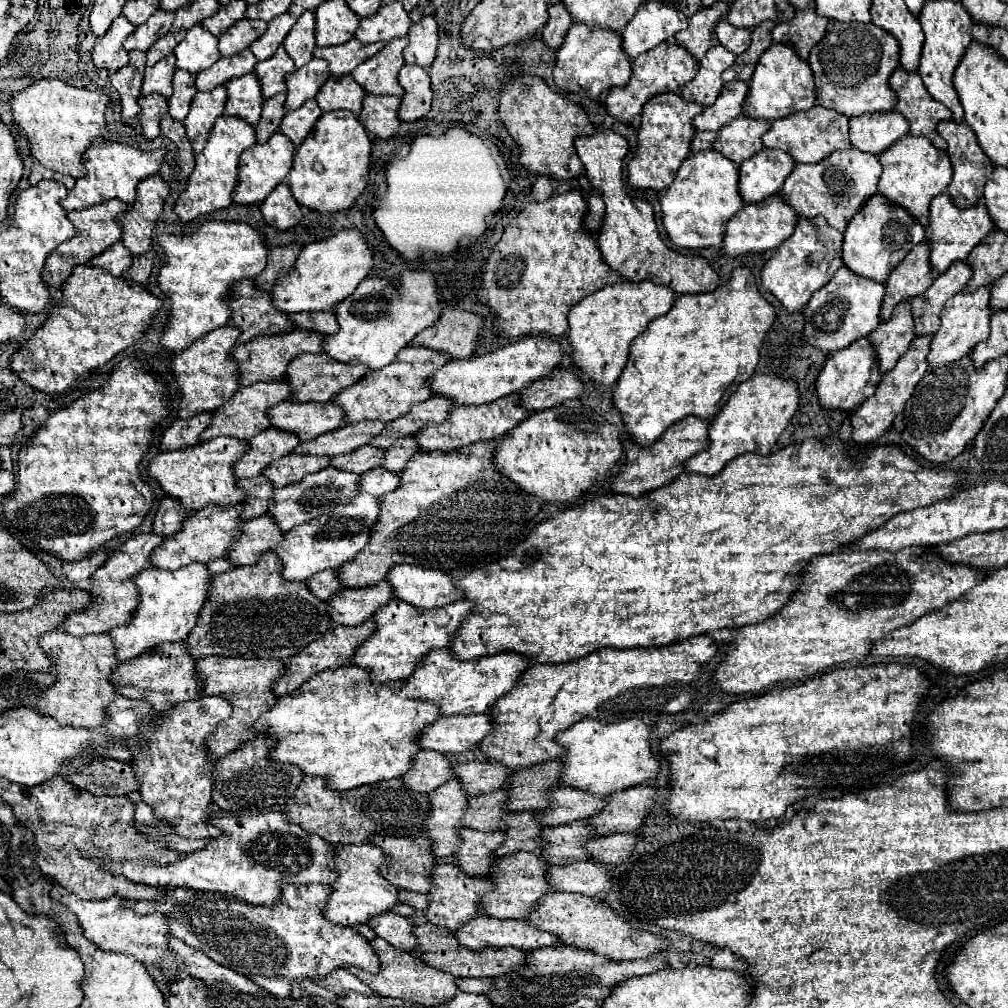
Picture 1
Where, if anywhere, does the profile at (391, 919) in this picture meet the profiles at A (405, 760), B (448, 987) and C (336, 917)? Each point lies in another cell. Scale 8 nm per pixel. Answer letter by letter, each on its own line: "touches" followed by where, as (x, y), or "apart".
A: apart
B: touches (394, 946)
C: touches (378, 914)

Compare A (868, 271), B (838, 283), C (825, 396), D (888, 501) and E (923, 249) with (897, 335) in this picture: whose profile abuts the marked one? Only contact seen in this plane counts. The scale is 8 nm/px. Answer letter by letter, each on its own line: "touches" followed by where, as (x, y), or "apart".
A: apart
B: touches (875, 329)
C: touches (875, 355)
D: apart
E: touches (893, 309)

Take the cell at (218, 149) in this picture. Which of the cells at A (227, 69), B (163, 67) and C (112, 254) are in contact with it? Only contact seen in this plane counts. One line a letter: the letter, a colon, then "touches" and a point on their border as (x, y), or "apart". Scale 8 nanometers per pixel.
A: apart
B: apart
C: apart

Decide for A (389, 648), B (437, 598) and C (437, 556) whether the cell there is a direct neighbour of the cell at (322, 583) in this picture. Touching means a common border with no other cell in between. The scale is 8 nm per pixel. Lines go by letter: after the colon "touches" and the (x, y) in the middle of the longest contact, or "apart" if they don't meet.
A: apart
B: apart
C: touches (339, 579)

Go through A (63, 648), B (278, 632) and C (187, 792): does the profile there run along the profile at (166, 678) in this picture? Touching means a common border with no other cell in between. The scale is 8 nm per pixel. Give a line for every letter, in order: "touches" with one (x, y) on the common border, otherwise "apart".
A: touches (111, 682)
B: touches (187, 652)
C: touches (181, 702)

